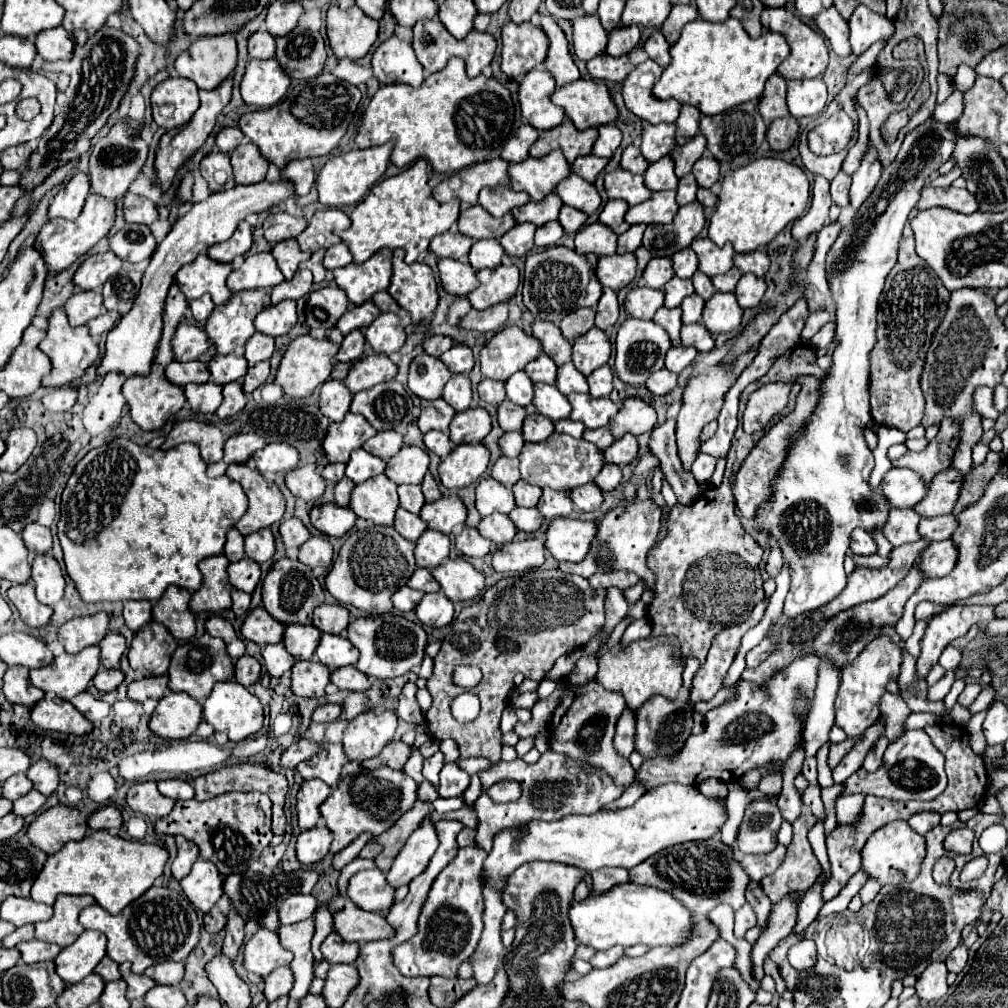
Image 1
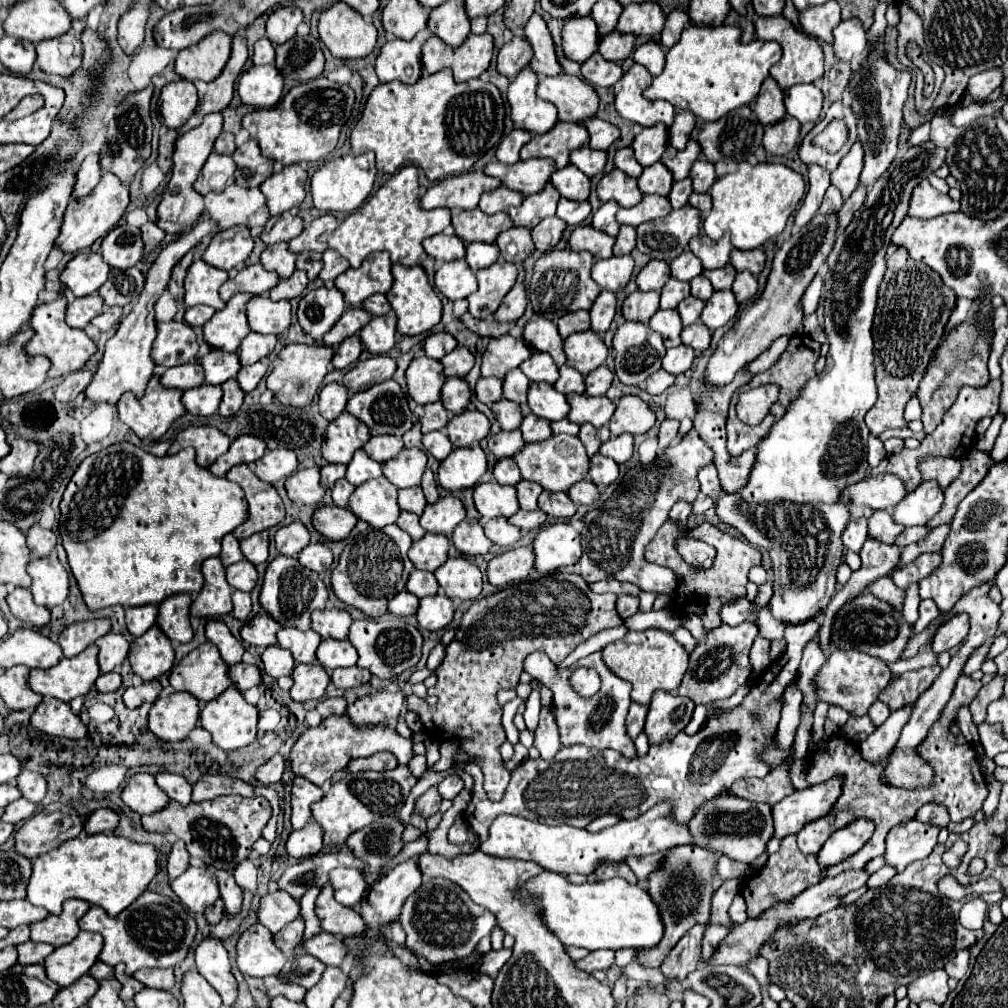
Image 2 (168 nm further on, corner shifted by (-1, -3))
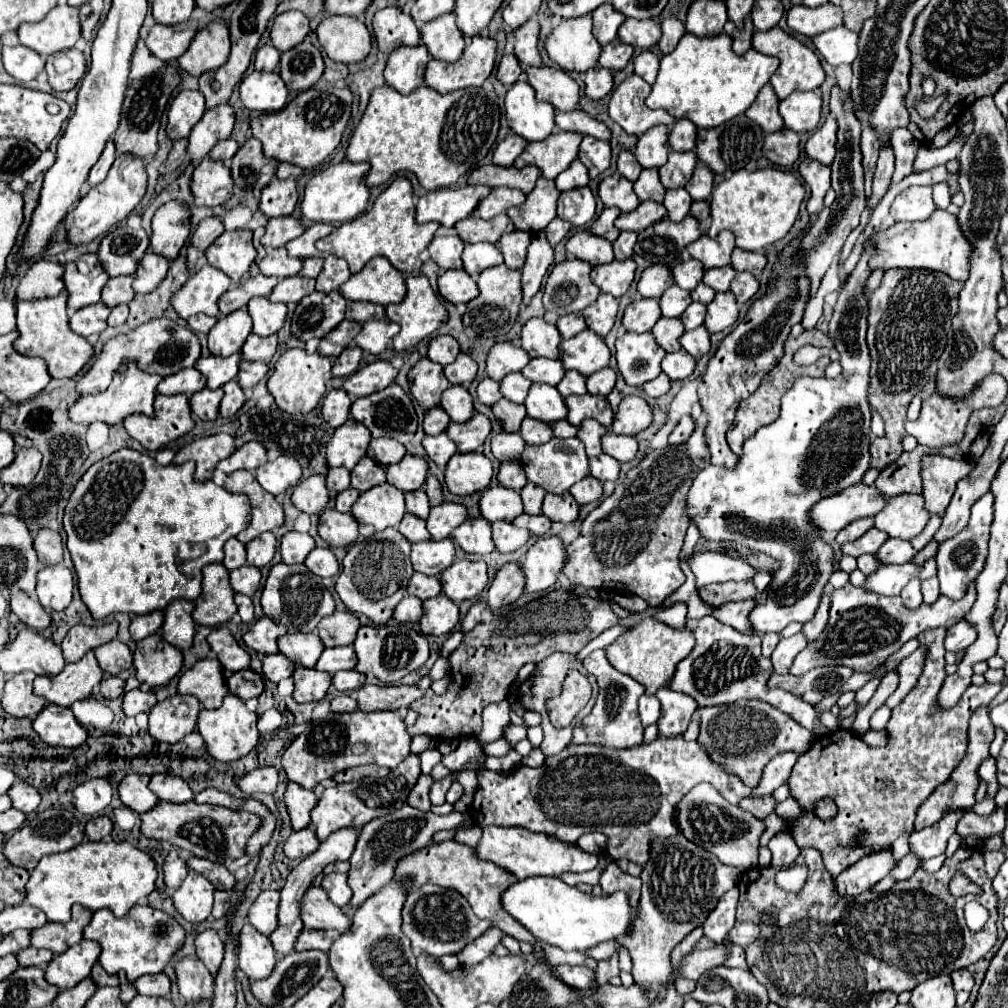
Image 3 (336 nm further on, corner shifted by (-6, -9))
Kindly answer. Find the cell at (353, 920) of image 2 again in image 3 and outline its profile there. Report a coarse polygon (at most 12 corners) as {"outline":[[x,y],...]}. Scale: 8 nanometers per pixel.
{"outline":[[309,887],[301,903],[305,927],[351,929],[351,919],[329,901],[327,891]]}

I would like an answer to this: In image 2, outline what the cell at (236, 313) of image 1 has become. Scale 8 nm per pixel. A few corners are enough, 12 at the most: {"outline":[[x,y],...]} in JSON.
{"outline":[[234,295],[206,321],[210,347],[240,349],[250,333],[246,303],[252,295]]}

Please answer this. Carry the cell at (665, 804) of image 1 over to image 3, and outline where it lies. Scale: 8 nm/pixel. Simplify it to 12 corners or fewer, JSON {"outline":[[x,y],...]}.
{"outline":[[487,827],[475,851],[517,879],[594,869],[598,854],[523,827]]}

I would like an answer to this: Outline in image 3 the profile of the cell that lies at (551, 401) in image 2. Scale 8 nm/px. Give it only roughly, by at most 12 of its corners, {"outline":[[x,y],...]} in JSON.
{"outline":[[533,383],[525,399],[527,415],[543,423],[567,417],[559,391]]}

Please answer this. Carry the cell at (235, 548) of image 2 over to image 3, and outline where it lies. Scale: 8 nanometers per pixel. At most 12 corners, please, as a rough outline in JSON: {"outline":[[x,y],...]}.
{"outline":[[237,539],[225,543],[223,565],[233,571],[247,563],[245,545]]}

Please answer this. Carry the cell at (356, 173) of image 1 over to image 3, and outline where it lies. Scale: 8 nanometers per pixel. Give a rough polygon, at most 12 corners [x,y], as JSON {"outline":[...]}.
{"outline":[[369,163],[329,165],[305,187],[309,221],[351,221],[369,203]]}

